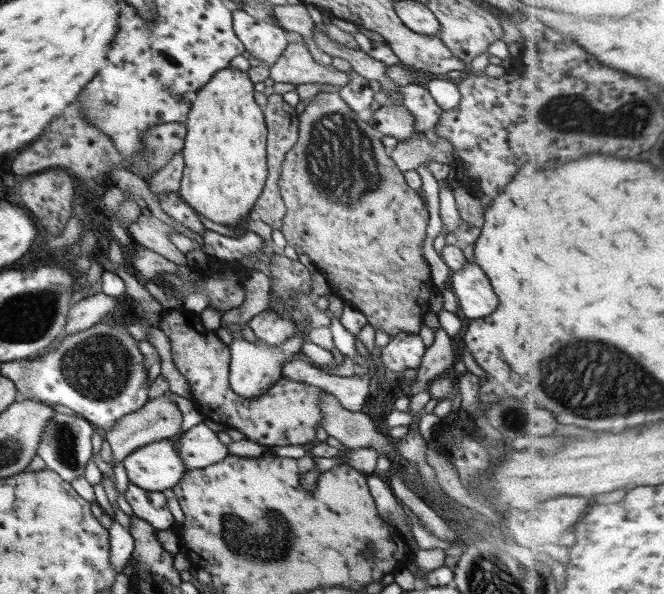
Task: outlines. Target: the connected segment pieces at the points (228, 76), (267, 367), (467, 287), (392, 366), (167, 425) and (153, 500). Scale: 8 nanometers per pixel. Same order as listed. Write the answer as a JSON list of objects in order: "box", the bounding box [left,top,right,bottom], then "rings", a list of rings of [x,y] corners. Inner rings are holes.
[{"box":[179,66,268,227],"rings":[[[228,66],[194,94],[185,122],[185,165],[179,193],[202,216],[227,227],[235,227],[250,215],[268,176],[267,126],[254,101],[256,88],[247,72]]]},{"box":[228,322,312,399],"rings":[[[306,322],[302,326],[298,325],[294,331],[294,338],[284,341],[282,345],[271,345],[262,340],[260,343],[254,343],[245,339],[232,339],[228,346],[231,354],[229,383],[232,390],[248,399],[258,399],[258,396],[266,393],[280,379],[283,364],[286,361],[292,361],[294,354],[300,352],[300,348],[305,343],[304,334],[308,334],[312,329],[311,322]]]},{"box":[452,262,499,319],"rings":[[[466,262],[464,266],[452,272],[452,292],[457,304],[468,319],[479,319],[492,314],[499,305],[486,273],[476,262]]]},{"box":[382,333,426,377],"rings":[[[398,333],[382,350],[382,362],[388,372],[399,377],[404,370],[419,368],[426,349],[418,333]]]},{"box":[102,396,183,467],"rings":[[[158,396],[148,400],[140,410],[126,414],[124,418],[120,418],[116,422],[116,426],[112,430],[102,430],[104,440],[107,440],[112,449],[112,461],[110,466],[114,467],[118,462],[122,462],[126,456],[132,454],[138,448],[150,444],[152,442],[164,439],[177,438],[183,421],[183,414],[176,402],[172,402],[168,396]]]},{"box":[124,483,175,531],"rings":[[[130,483],[124,495],[135,516],[150,522],[158,531],[175,529],[175,519],[166,505],[167,492],[147,492]]]}]

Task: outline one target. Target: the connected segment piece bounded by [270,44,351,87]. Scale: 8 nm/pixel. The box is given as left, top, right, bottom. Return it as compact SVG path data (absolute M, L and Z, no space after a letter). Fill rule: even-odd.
M288 44L277 62L270 68L270 78L284 84L332 84L346 86L351 81L351 72L341 72L330 66L321 66L313 60L310 51L300 44Z

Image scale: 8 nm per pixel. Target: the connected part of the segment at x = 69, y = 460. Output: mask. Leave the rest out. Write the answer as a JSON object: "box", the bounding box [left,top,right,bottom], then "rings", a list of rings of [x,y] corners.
{"box":[36,413,94,483],"rings":[[[54,413],[46,425],[44,433],[40,434],[40,443],[36,449],[36,456],[40,456],[46,463],[46,469],[56,472],[68,483],[84,477],[84,470],[92,456],[92,434],[94,426],[79,415]]]}

